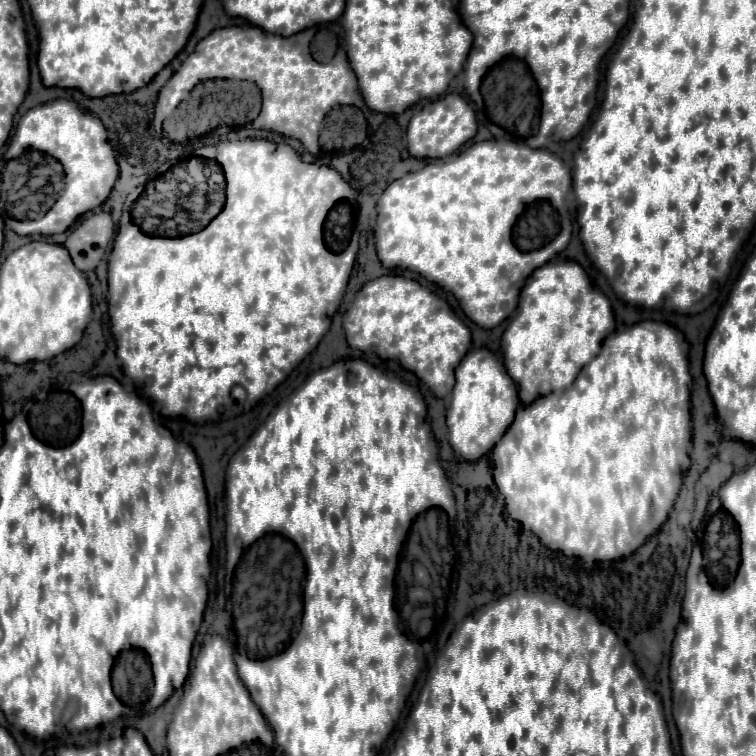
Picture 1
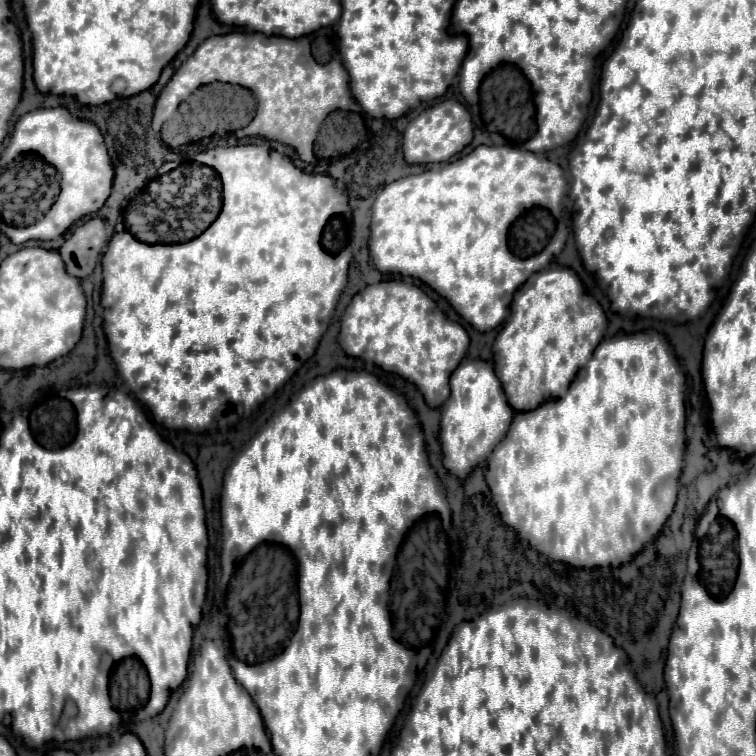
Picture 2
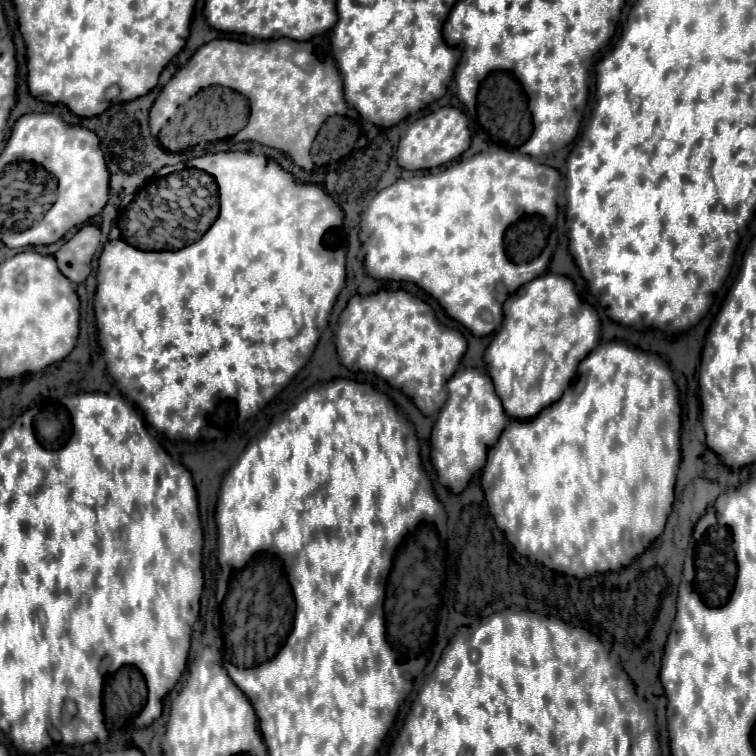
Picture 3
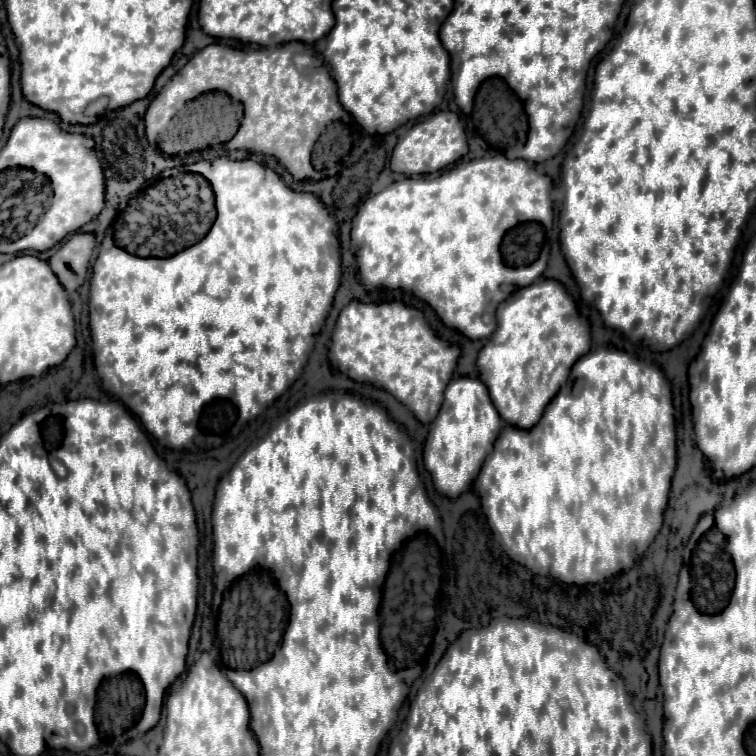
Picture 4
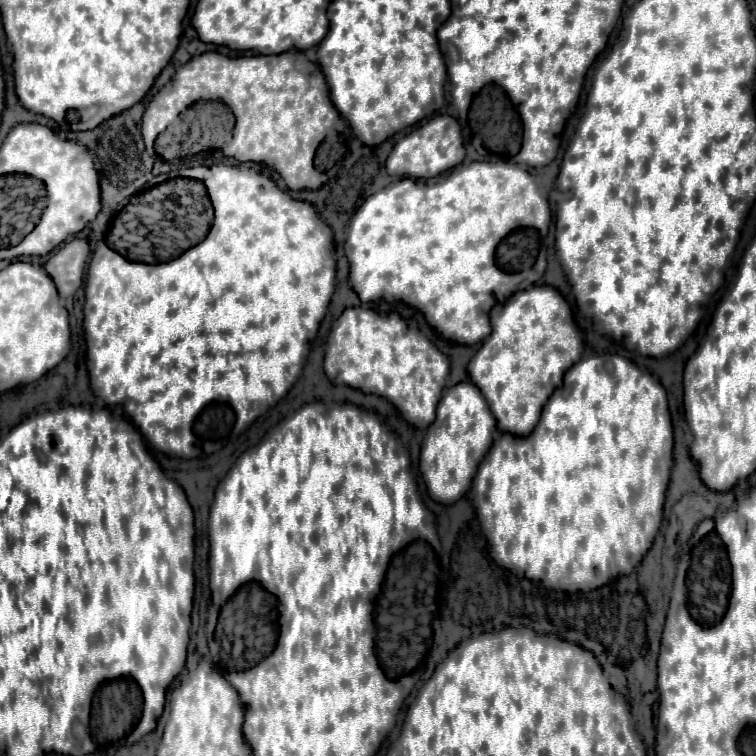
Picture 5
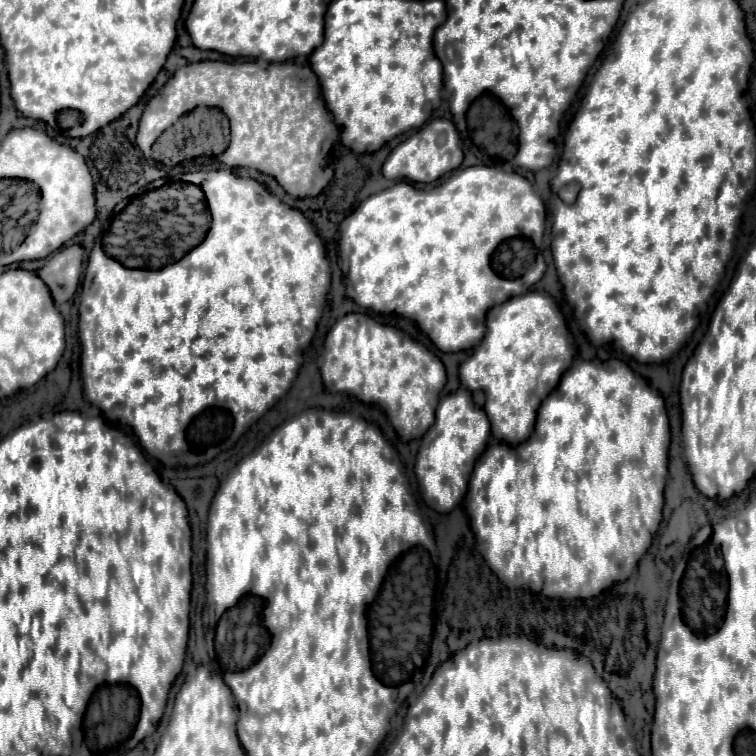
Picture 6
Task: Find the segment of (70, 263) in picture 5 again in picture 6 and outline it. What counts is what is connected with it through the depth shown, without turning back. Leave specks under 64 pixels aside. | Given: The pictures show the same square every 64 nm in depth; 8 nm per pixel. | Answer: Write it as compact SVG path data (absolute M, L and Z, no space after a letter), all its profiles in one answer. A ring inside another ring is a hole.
M70 244L54 252L46 266L38 272L42 280L48 284L56 304L68 302L78 290L82 276L82 260L84 248L80 244Z

